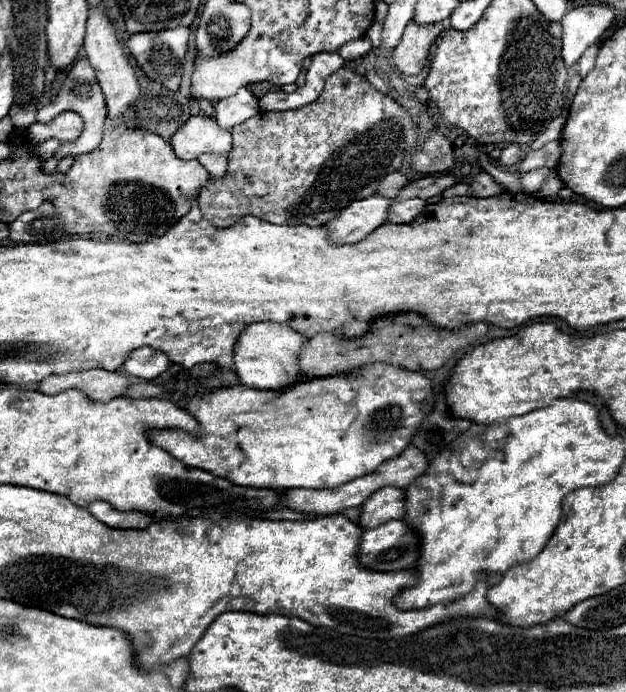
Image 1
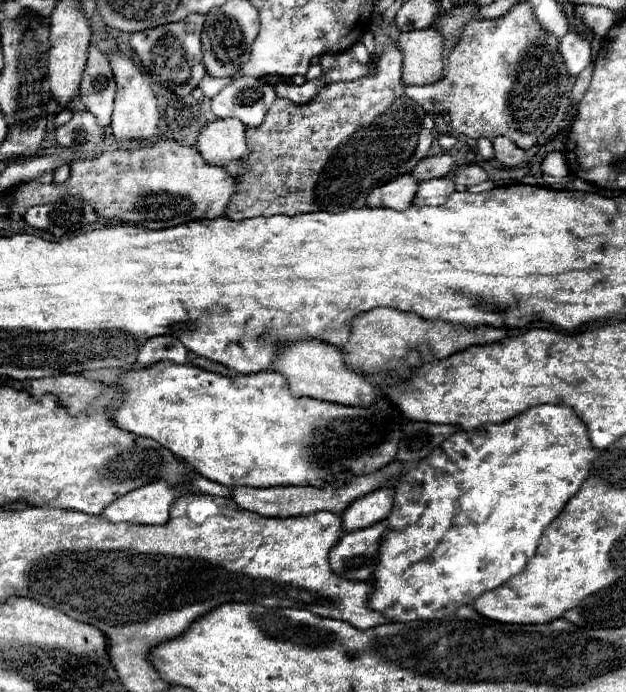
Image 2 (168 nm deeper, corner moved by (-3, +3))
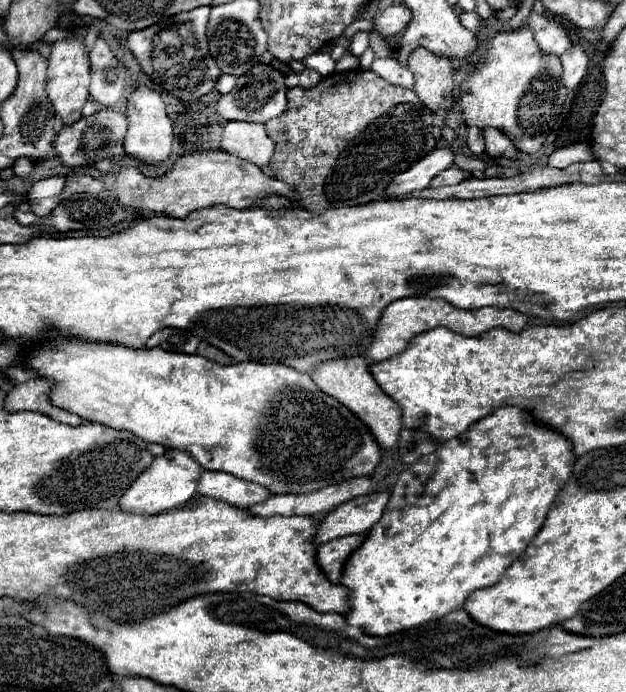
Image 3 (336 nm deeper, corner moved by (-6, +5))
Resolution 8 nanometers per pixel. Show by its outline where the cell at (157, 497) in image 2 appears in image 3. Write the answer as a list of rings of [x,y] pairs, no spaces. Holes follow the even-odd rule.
[[[168,450],[162,456],[154,456],[152,464],[134,480],[134,484],[120,498],[120,510],[142,516],[152,516],[164,510],[172,510],[196,496],[200,474],[202,474],[202,466],[188,452]]]

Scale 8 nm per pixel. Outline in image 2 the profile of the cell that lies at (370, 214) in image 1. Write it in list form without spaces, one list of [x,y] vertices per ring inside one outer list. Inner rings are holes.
[[[401,176],[395,178],[393,182],[387,182],[385,186],[379,186],[367,196],[367,206],[383,206],[383,208],[393,208],[393,210],[405,210],[411,206],[411,200],[417,192],[417,182],[413,176]]]

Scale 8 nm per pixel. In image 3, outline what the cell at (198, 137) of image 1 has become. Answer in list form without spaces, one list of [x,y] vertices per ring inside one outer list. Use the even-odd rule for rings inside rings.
[[[228,122],[222,130],[222,150],[240,156],[256,166],[268,166],[274,154],[274,140],[268,136],[264,124]]]

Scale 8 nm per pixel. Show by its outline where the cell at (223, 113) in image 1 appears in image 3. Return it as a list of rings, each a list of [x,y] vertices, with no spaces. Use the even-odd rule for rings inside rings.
[[[256,64],[248,74],[238,78],[236,88],[230,94],[220,96],[216,110],[224,120],[246,120],[246,122],[264,124],[270,118],[280,116],[284,112],[286,104],[288,104],[288,100],[286,100],[284,76],[268,64]]]

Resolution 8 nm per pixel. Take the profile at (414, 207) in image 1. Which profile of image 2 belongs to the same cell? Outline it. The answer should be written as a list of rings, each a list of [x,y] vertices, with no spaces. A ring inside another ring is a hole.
[[[435,178],[435,180],[421,182],[411,206],[417,206],[417,208],[421,208],[421,206],[441,206],[451,192],[455,192],[455,186],[447,178]]]

